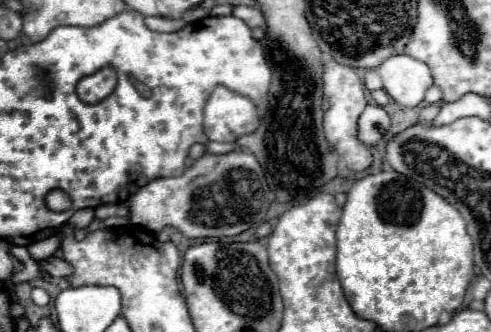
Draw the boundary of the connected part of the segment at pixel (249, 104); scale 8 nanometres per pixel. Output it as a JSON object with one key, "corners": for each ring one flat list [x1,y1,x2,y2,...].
{"corners":[[217,86,205,104,205,134,215,142,235,142,239,136,255,132,259,108,247,96,225,86]]}

